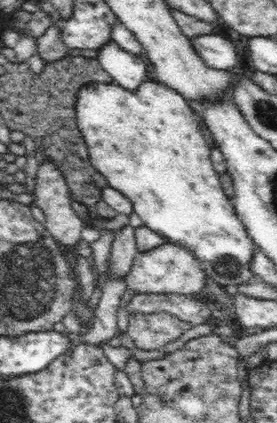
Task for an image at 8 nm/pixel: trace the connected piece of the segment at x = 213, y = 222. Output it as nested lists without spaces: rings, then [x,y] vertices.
[[[155,77],[142,80],[142,84],[136,90],[128,90],[114,82],[92,82],[91,84],[83,85],[79,89],[78,96],[75,98],[75,119],[76,124],[79,126],[80,134],[83,135],[84,143],[86,143],[91,165],[100,174],[105,176],[110,187],[118,190],[118,192],[124,194],[125,198],[130,200],[133,211],[140,216],[142,222],[145,222],[143,226],[147,226],[150,230],[157,232],[167,242],[188,249],[197,260],[201,261],[201,265],[207,276],[210,276],[212,280],[216,280],[218,284],[226,284],[228,286],[228,284],[244,284],[244,282],[254,280],[252,269],[250,269],[252,254],[255,253],[254,241],[249,237],[244,224],[237,217],[231,200],[224,194],[223,186],[220,185],[219,174],[216,173],[215,167],[212,164],[211,150],[199,131],[200,120],[192,113],[189,101],[174,89],[170,89],[163,82],[156,80]]]

